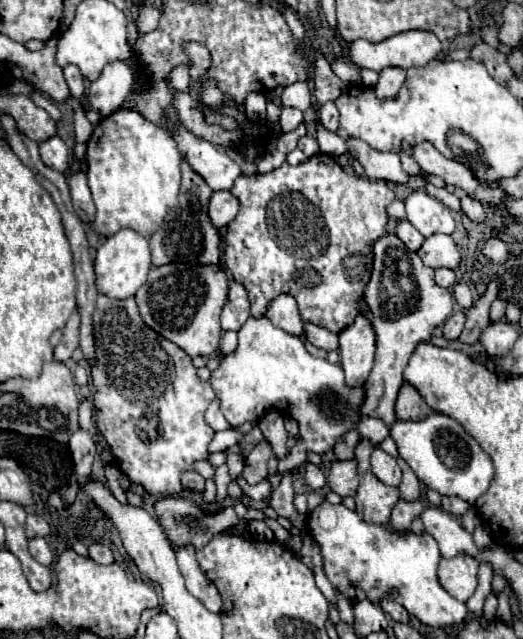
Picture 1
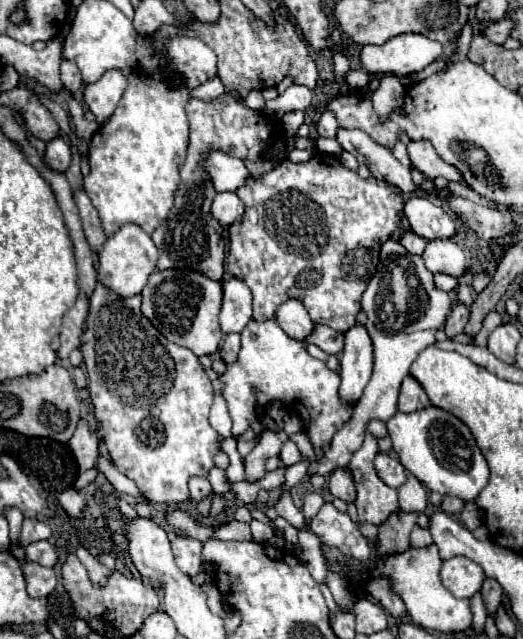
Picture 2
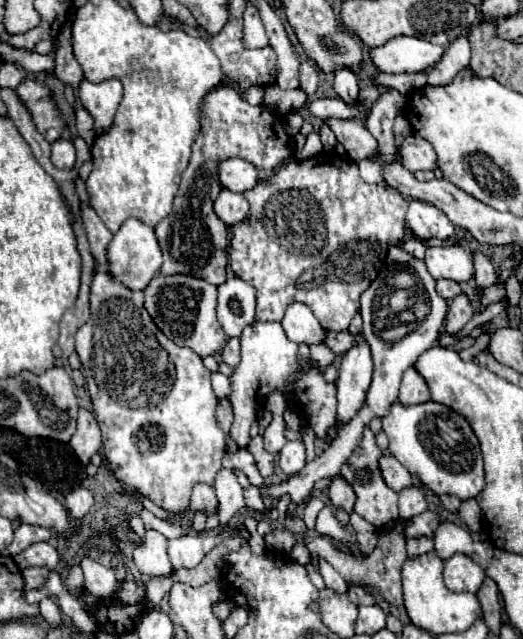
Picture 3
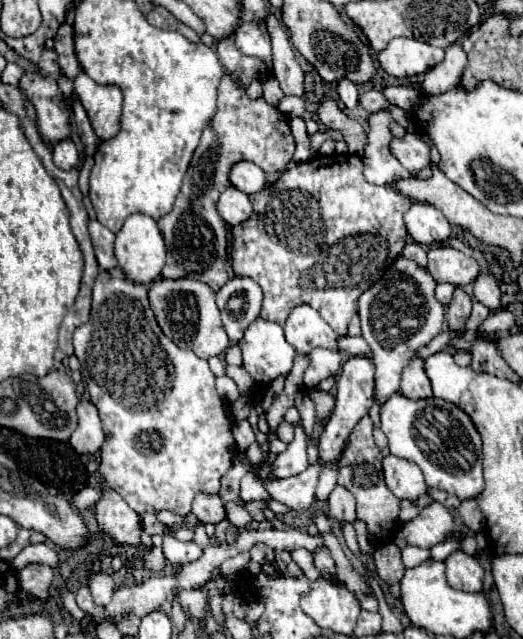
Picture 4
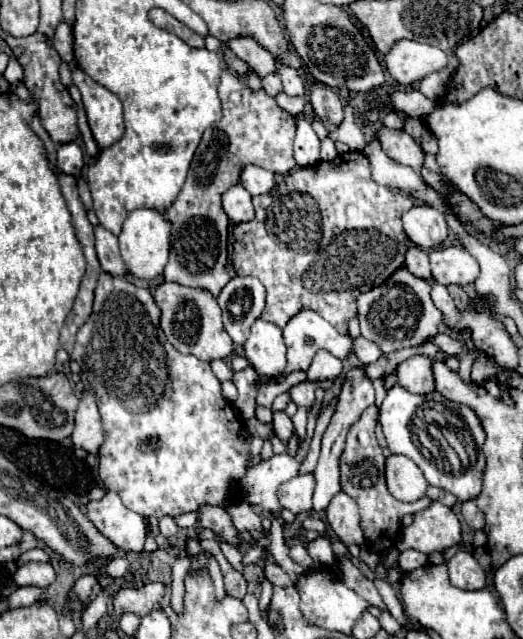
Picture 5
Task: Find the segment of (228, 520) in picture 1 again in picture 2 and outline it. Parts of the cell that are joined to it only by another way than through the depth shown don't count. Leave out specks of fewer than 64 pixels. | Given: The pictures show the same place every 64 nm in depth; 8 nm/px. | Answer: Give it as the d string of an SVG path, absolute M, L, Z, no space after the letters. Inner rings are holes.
M172 510L168 512L168 522L174 530L180 530L182 534L186 536L192 536L192 538L198 538L198 540L208 540L208 536L212 536L214 528L204 528L200 524L196 524L186 512L180 512L180 510Z

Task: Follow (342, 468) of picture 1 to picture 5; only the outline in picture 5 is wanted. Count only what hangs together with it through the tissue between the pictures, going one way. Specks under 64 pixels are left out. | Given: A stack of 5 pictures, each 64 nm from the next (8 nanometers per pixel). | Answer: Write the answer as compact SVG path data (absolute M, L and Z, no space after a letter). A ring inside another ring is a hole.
M340 492L338 496L332 498L332 504L326 510L326 520L332 528L332 532L336 534L336 538L340 542L344 542L346 546L350 546L350 544L362 546L364 544L358 506L344 492Z

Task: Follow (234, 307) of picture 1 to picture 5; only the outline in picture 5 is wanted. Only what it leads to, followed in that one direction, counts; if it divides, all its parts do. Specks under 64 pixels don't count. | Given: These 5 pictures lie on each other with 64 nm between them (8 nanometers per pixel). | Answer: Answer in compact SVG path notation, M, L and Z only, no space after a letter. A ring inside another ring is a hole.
M236 276L224 286L218 296L218 304L222 308L224 330L234 340L234 344L246 342L250 326L264 310L264 300L264 286L254 276Z

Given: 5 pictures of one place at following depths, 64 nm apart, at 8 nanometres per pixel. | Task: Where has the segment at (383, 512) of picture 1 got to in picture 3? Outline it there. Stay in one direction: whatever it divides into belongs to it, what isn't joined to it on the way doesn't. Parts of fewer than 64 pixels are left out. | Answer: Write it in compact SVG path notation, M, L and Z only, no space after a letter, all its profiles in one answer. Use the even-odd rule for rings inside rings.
M366 426L364 428L364 434L362 434L362 440L360 444L356 446L356 450L352 452L352 456L346 460L346 464L340 468L340 474L356 492L356 508L354 512L360 514L366 522L370 522L374 528L382 530L386 528L390 522L398 520L398 494L392 492L384 478L382 478L382 472L380 472L380 466L378 466L378 460L380 460L382 452L380 448L376 446L374 442L374 434L372 430Z

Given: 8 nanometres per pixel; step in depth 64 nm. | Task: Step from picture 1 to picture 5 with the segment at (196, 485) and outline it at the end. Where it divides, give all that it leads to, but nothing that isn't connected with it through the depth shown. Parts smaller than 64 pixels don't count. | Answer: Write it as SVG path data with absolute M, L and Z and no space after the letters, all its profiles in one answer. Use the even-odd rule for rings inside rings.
M204 506L198 510L200 512L200 526L210 528L220 540L228 542L232 548L246 546L246 542L240 538L240 532L234 528L232 518L228 512L220 506Z

